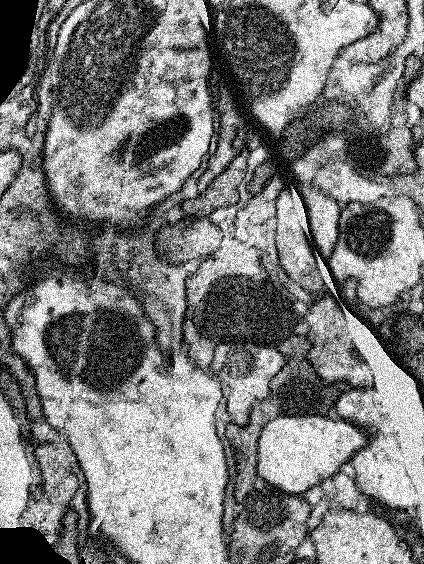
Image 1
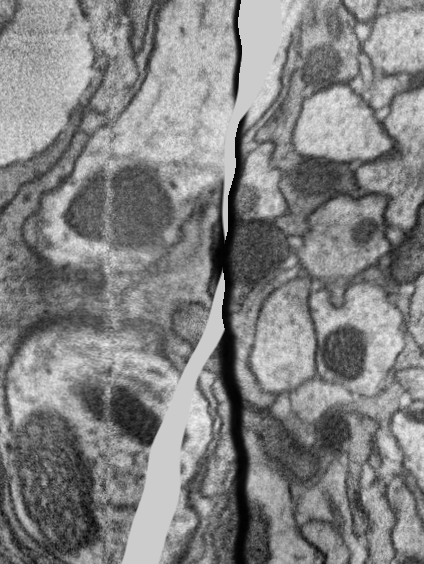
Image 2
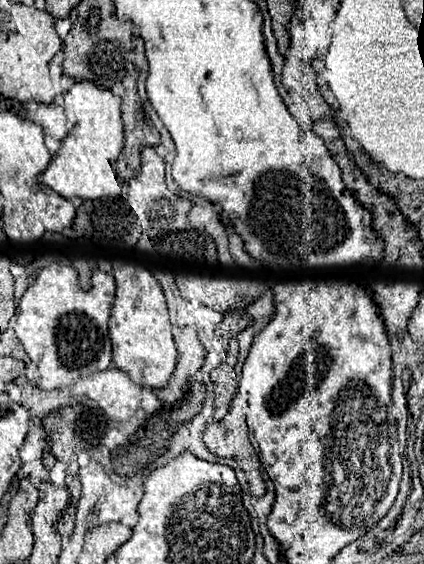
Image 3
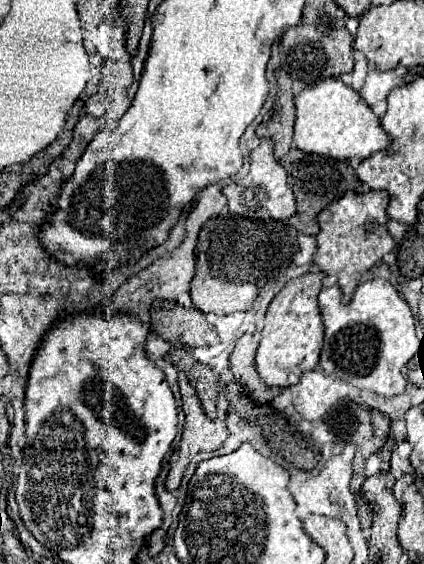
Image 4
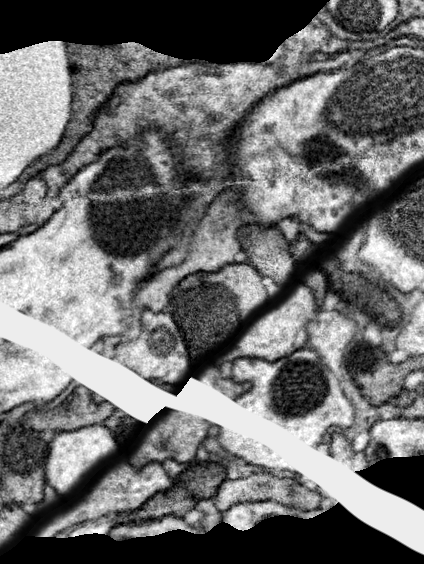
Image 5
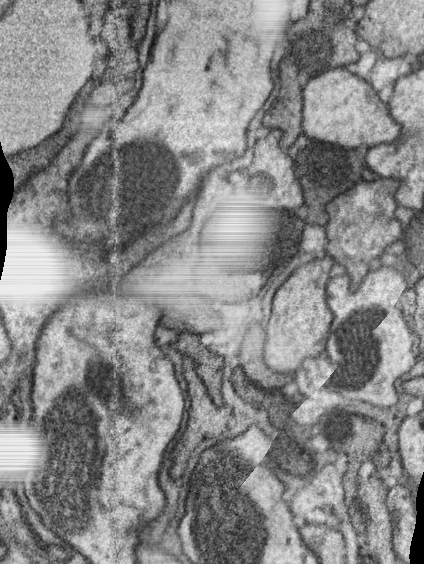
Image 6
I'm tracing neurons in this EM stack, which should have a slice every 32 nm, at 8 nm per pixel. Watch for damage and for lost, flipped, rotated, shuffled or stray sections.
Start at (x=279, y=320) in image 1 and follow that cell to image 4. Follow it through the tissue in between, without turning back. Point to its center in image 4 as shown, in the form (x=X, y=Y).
(x=234, y=257)

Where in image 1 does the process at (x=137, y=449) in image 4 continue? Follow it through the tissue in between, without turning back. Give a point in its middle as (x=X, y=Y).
(x=128, y=127)

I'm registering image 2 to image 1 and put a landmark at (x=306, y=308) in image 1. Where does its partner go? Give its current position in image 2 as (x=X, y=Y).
(x=296, y=262)

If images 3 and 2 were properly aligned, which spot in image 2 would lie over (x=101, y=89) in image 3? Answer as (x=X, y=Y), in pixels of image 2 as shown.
(x=323, y=91)

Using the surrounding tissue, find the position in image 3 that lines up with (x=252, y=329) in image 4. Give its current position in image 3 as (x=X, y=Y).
(x=179, y=321)

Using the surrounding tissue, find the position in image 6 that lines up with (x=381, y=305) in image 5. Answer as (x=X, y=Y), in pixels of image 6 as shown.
(x=291, y=460)

